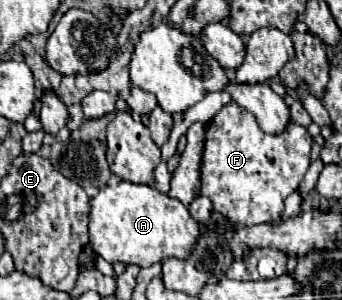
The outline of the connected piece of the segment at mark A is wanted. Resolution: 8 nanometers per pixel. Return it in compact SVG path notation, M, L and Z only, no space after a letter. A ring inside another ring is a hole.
M110 182L92 198L90 210L90 244L98 256L108 262L136 264L148 268L166 258L190 258L196 242L206 226L198 224L188 208L168 194L158 192L146 184Z

